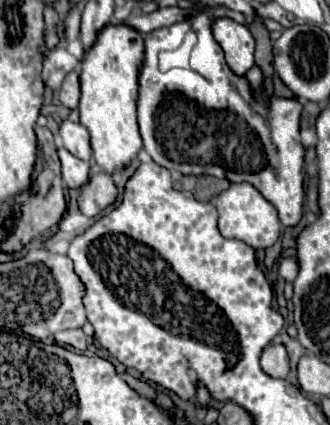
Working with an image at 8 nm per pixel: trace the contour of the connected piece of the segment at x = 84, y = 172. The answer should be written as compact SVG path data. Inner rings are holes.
M58 148L58 158L62 164L62 180L68 188L80 188L88 182L90 176L90 164L72 156L66 148Z

